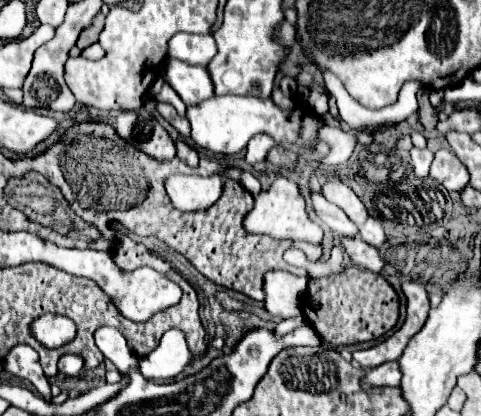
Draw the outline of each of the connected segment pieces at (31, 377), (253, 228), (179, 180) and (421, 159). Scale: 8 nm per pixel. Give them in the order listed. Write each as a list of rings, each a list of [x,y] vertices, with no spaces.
[[[28,344],[26,346],[16,346],[8,352],[8,358],[2,362],[4,370],[8,370],[10,374],[18,376],[18,378],[24,378],[28,382],[32,382],[32,386],[40,392],[40,396],[44,400],[50,400],[52,394],[50,394],[50,384],[47,377],[40,366],[40,356],[36,354],[34,348],[30,348]]]
[[[278,178],[270,186],[270,190],[262,192],[254,200],[256,200],[254,208],[244,216],[244,230],[248,234],[266,234],[278,240],[306,240],[312,244],[322,242],[322,228],[308,218],[306,200],[300,194],[300,188],[294,180]]]
[[[174,174],[166,180],[166,192],[174,204],[174,208],[182,212],[206,210],[210,208],[222,194],[224,176],[182,176]]]
[[[412,148],[412,168],[414,168],[414,174],[418,178],[426,178],[428,172],[430,172],[430,164],[434,160],[434,152],[424,148],[424,150],[418,150],[418,148]]]

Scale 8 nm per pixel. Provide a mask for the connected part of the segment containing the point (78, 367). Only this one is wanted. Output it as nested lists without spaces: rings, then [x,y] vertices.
[[[64,354],[60,356],[58,360],[58,370],[66,376],[78,376],[82,372],[82,358],[78,356],[70,356],[70,354]]]

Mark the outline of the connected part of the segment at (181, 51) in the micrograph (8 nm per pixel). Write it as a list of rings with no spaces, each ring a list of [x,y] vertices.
[[[176,34],[168,42],[168,58],[178,58],[188,64],[208,64],[216,56],[216,42],[212,36]]]

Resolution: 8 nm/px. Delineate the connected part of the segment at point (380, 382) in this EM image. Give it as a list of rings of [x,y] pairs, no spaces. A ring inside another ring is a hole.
[[[388,362],[382,366],[376,366],[372,370],[368,370],[366,378],[364,378],[364,386],[400,386],[400,364],[398,362]]]

